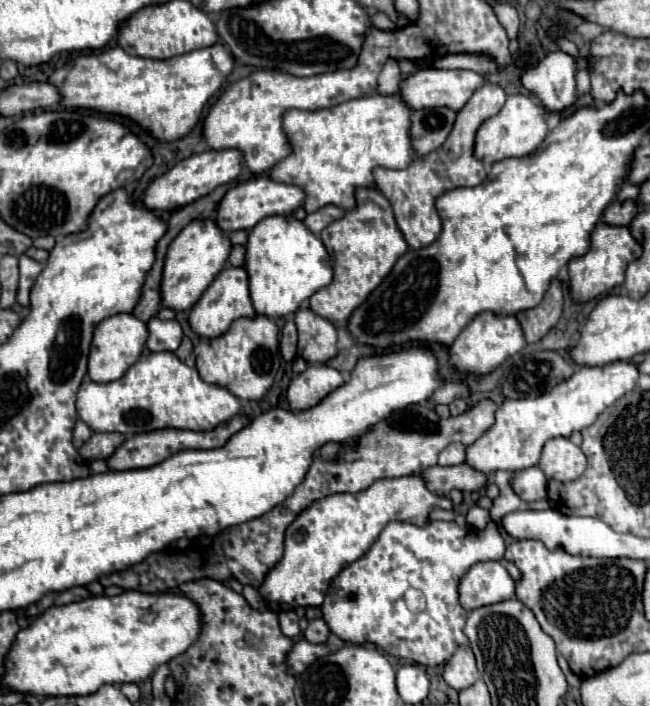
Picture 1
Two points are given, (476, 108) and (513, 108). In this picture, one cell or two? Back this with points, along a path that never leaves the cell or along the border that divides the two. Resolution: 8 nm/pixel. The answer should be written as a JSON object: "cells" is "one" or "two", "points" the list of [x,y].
{"cells":"two","points":[[488,167],[474,155],[475,138],[481,124],[501,111],[503,104],[506,102],[507,95]]}

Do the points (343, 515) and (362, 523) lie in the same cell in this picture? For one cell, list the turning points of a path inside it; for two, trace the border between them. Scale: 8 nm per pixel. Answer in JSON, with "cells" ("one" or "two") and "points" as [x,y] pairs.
{"cells":"one","points":[[353,517]]}

